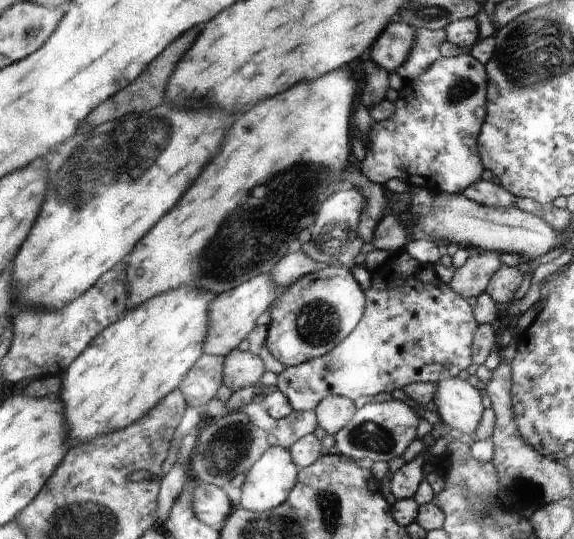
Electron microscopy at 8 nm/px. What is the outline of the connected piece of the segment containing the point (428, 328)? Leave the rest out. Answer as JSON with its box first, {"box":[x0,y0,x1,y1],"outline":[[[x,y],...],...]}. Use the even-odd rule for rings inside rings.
{"box":[277,250,478,412],"outline":[[[400,250],[400,252],[389,254],[388,258],[377,266],[374,270],[369,271],[371,273],[371,288],[367,290],[367,320],[363,320],[363,324],[359,324],[359,328],[355,328],[355,332],[351,332],[351,336],[347,336],[347,340],[343,340],[343,344],[339,344],[339,348],[335,348],[335,352],[329,352],[327,356],[323,358],[317,358],[307,361],[299,365],[292,365],[285,368],[281,374],[277,376],[277,388],[287,398],[293,411],[298,412],[312,412],[319,407],[319,404],[323,400],[326,400],[329,396],[341,394],[350,400],[357,400],[361,397],[375,396],[381,392],[393,393],[394,390],[403,390],[409,384],[412,383],[434,383],[439,386],[444,381],[457,377],[462,371],[469,368],[472,365],[471,359],[471,345],[474,338],[475,330],[478,328],[477,318],[474,316],[474,310],[471,310],[471,306],[467,304],[467,300],[455,293],[450,286],[445,286],[439,276],[435,274],[435,268],[433,263],[423,263],[419,260],[413,259],[406,250]],[[445,362],[449,362],[451,367],[449,370],[441,370],[441,365]]]}

